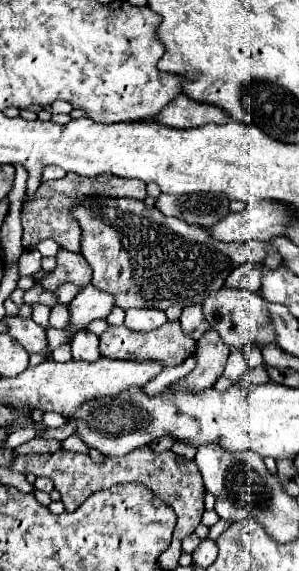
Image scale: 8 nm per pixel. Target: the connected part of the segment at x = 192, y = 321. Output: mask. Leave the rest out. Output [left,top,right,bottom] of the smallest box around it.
[180,305,210,339]

